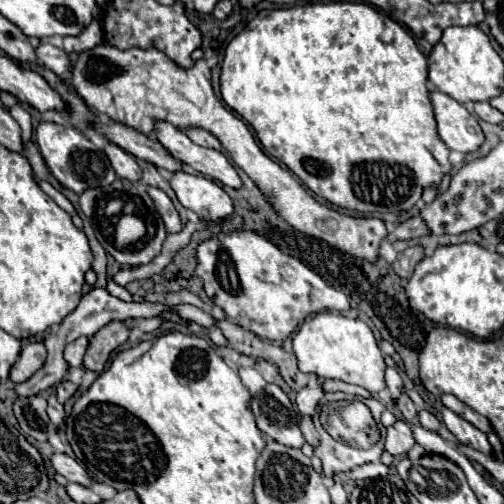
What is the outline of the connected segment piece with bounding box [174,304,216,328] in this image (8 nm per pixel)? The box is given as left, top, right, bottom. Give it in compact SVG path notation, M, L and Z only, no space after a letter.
M184 304L184 306L178 306L178 308L174 308L174 310L178 310L180 316L184 316L184 318L188 318L188 320L192 320L192 322L204 326L204 328L216 326L216 318L214 318L212 314L200 310L200 308L196 308L196 306L186 306L186 304Z

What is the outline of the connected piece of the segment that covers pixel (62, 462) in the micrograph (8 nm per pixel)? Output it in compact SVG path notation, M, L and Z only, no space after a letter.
M54 454L52 456L52 466L56 468L58 474L62 474L68 482L76 482L76 484L82 484L82 486L90 486L94 480L88 476L88 472L70 456L66 454Z

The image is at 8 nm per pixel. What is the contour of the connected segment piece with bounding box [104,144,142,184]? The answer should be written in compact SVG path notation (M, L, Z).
M108 144L104 152L110 158L110 164L116 170L118 178L130 180L132 184L136 184L142 178L142 168L138 166L138 160L132 154L128 154L126 150L122 150L116 144Z

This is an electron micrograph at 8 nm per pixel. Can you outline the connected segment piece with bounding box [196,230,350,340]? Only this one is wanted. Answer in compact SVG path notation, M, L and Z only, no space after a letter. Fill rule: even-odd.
M234 232L222 238L200 242L196 272L204 282L204 290L230 318L246 326L260 338L284 340L308 314L330 310L348 312L346 294L326 284L316 272L310 272L300 260L282 254L270 240L256 232Z

